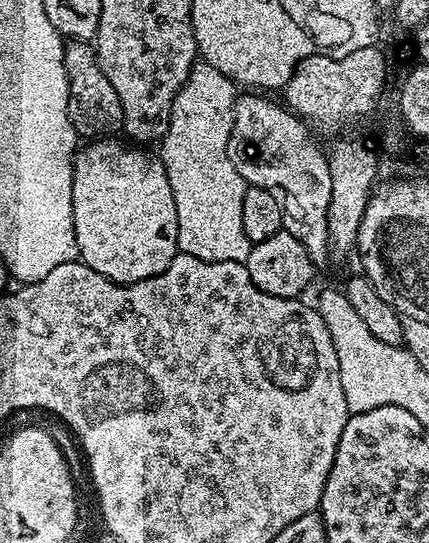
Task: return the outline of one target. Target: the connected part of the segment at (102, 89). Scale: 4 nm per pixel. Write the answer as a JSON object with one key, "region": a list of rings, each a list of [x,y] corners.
{"region":[[[69,39],[64,46],[64,69],[68,79],[68,117],[77,137],[115,137],[124,126],[123,106],[117,91],[102,72],[95,47],[87,40]]]}

